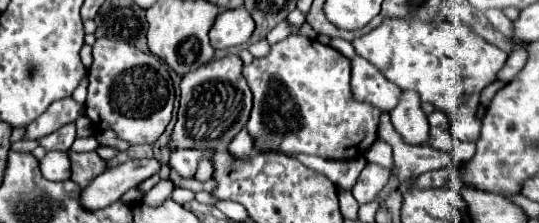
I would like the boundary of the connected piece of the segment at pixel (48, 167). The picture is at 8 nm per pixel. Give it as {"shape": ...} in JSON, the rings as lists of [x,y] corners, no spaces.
{"shape":[[[50,151],[42,161],[40,161],[42,175],[50,181],[66,181],[70,179],[70,157],[64,151]]]}

